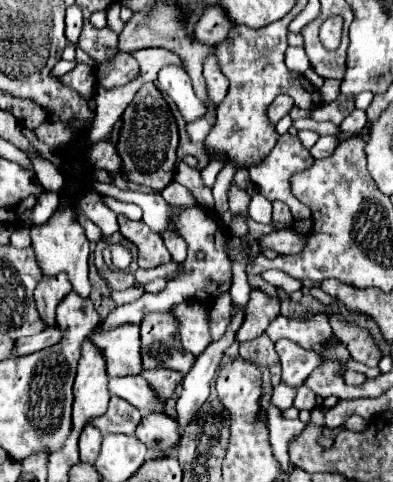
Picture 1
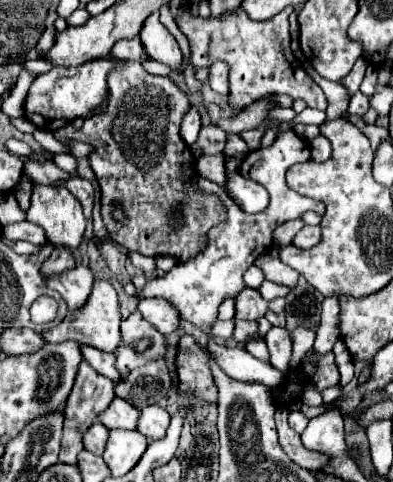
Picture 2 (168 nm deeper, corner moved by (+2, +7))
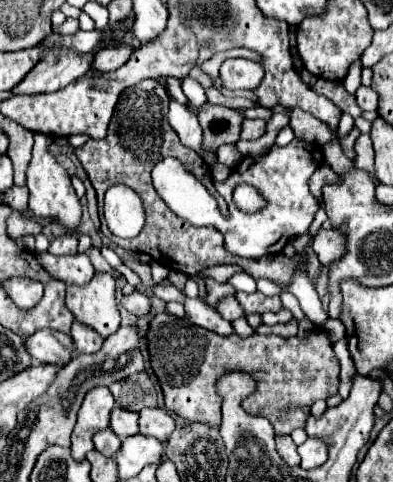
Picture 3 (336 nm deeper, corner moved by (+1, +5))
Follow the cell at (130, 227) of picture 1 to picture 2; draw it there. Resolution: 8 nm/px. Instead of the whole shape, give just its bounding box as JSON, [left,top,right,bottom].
[54,59,226,261]

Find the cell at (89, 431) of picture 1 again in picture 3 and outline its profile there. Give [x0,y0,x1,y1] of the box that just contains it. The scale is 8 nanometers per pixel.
[93,429,121,457]

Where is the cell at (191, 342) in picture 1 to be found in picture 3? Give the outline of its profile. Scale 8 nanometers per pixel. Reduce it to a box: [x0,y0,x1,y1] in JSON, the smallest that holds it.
[121,291,151,317]

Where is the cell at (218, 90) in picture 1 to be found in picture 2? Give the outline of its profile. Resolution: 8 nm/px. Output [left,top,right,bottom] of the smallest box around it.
[208,61,228,95]

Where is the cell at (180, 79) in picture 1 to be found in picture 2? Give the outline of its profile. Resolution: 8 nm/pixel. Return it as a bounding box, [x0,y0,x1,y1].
[140,13,182,73]

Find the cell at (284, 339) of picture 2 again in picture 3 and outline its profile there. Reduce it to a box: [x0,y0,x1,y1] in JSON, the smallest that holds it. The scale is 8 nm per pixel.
[255,317,297,335]

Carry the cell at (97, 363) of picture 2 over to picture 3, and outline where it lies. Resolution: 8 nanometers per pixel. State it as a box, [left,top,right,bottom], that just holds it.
[71,321,103,353]

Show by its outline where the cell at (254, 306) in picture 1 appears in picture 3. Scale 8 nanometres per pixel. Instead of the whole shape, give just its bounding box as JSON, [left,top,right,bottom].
[235,291,283,315]

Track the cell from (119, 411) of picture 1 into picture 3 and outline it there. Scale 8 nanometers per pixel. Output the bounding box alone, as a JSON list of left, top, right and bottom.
[111,409,139,439]

